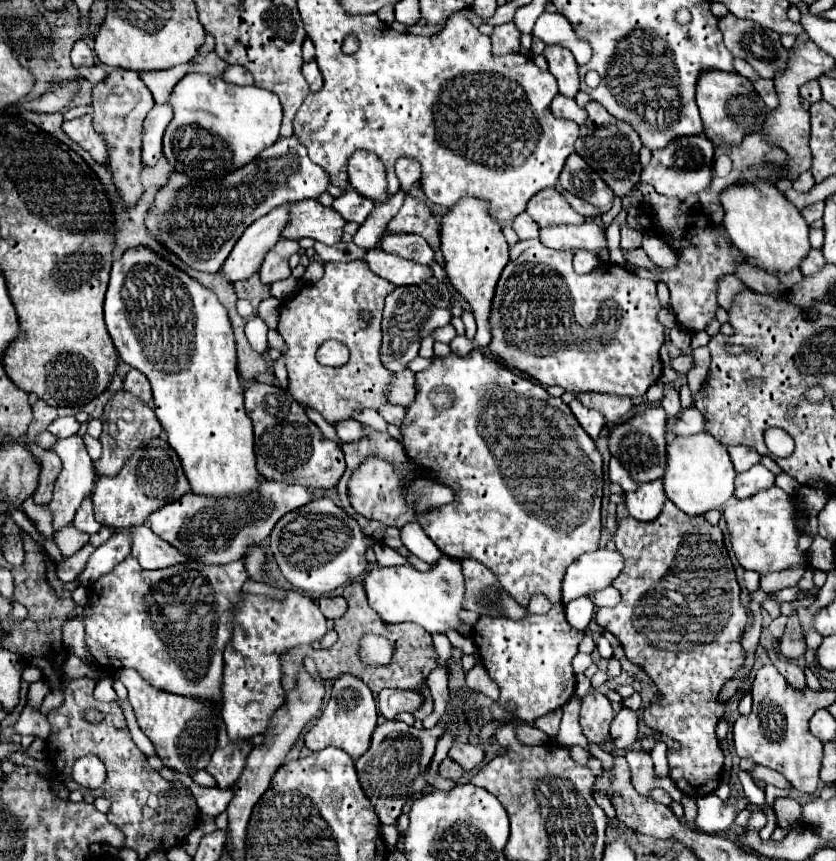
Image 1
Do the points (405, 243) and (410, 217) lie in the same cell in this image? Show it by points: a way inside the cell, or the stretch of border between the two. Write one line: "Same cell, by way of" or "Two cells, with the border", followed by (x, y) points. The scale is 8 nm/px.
Two cells, with the border (387, 232), (418, 234), (432, 246), (432, 249), (437, 251)

